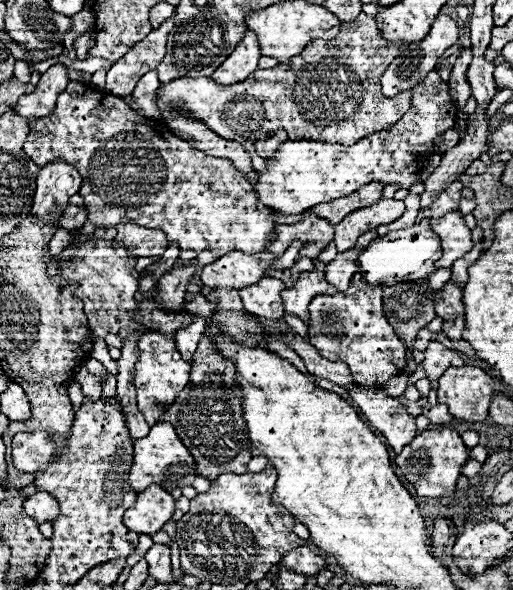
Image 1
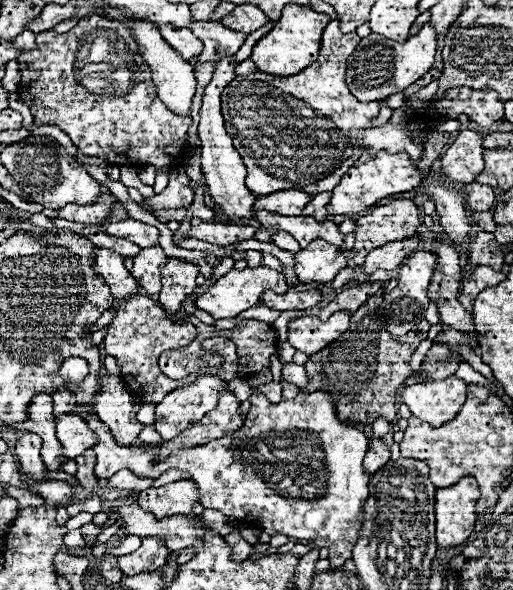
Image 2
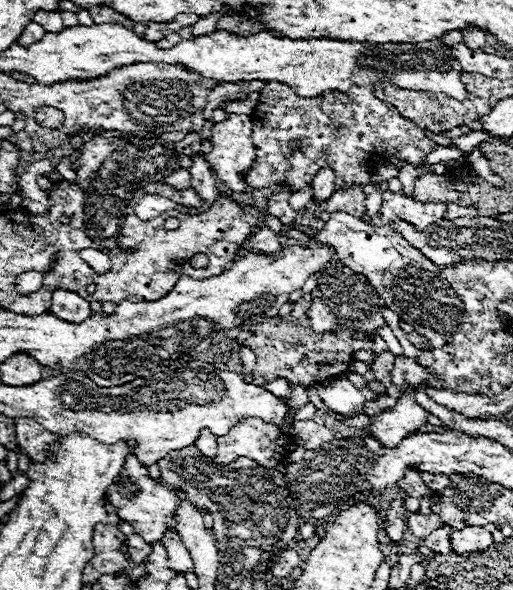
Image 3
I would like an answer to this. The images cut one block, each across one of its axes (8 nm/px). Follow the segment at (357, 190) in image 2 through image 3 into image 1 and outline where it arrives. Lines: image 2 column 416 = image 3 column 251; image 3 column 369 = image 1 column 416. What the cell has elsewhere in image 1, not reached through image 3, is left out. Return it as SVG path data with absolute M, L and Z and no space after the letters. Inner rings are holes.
M432 70L412 88L410 108L396 124L362 138L354 146L326 144L320 140L286 140L268 160L268 172L258 174L258 184L254 188L256 196L264 206L274 208L280 214L302 214L312 206L348 196L368 182L410 188L412 184L422 182L420 174L433 154L434 138L454 128L454 122L456 106L452 104L448 86L440 80L438 72Z

